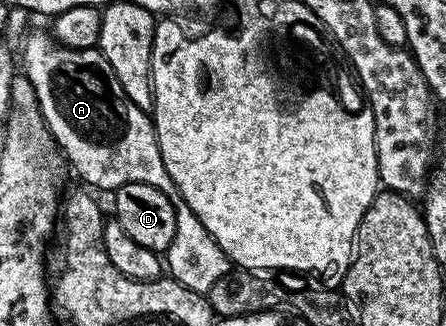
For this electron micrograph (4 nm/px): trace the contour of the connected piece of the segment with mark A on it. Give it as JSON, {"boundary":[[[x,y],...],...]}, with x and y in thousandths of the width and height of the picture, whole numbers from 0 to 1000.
{"boundary":[[[76,95],[58,120],[49,169],[45,156],[45,193],[58,202],[54,227],[81,273],[85,334],[121,436],[195,577],[222,574],[247,592],[289,561],[330,561],[377,601],[392,595],[339,356],[283,301],[251,199],[217,144],[152,150],[137,144],[119,104]]]}

